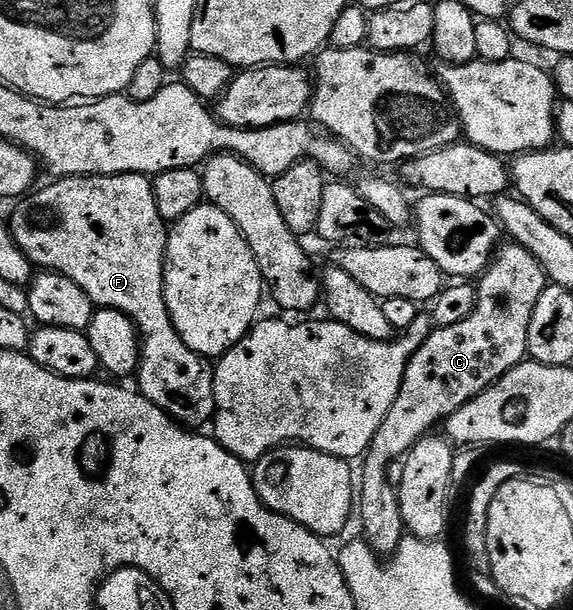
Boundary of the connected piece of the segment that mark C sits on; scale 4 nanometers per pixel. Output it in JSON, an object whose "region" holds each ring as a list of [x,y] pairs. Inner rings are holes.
{"region":[[[515,242],[505,243],[493,256],[491,264],[484,269],[476,288],[476,305],[474,310],[462,322],[454,322],[454,326],[436,328],[426,338],[426,342],[410,358],[406,374],[402,380],[402,390],[398,398],[394,398],[394,406],[390,406],[390,414],[386,414],[386,422],[378,426],[378,434],[374,434],[372,445],[362,457],[364,473],[358,476],[358,520],[364,527],[363,539],[372,547],[373,552],[381,557],[391,557],[393,552],[400,551],[401,542],[406,539],[406,529],[402,522],[400,494],[397,485],[388,477],[388,467],[408,455],[410,449],[421,438],[429,435],[436,423],[447,421],[466,402],[470,402],[478,394],[482,394],[491,384],[496,384],[503,376],[521,363],[528,356],[528,331],[530,318],[534,314],[534,306],[538,306],[538,298],[550,281],[544,275],[544,268],[538,258],[530,250]]]}

